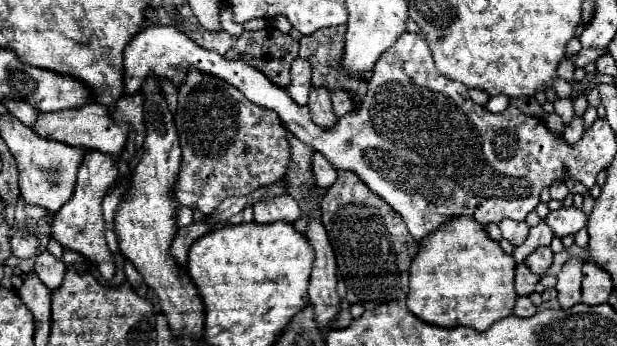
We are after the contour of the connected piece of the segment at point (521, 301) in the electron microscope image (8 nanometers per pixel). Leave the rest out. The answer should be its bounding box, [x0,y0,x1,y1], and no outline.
[515,296,537,318]

